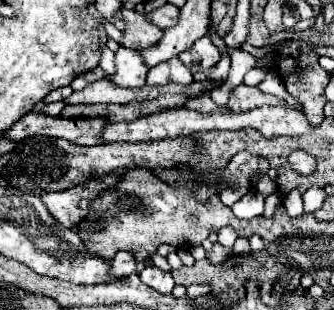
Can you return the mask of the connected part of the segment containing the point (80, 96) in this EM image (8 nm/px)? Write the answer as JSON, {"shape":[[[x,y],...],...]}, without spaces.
{"shape":[[[103,79],[103,81],[89,83],[85,89],[75,91],[73,95],[69,95],[69,97],[63,99],[63,101],[71,103],[71,105],[77,105],[77,103],[131,103],[131,101],[155,99],[155,97],[159,97],[159,95],[163,95],[163,93],[169,93],[169,91],[171,91],[171,93],[187,93],[187,95],[191,95],[191,93],[201,93],[203,89],[207,89],[207,85],[215,85],[215,83],[213,83],[213,81],[205,81],[205,83],[197,83],[197,81],[195,81],[195,83],[191,83],[191,85],[175,85],[175,83],[169,83],[169,85],[143,85],[143,87],[137,87],[137,89],[125,89],[125,87],[119,87],[119,85]]]}

